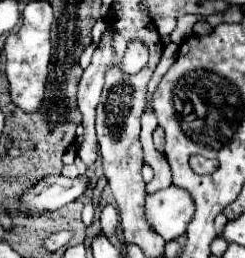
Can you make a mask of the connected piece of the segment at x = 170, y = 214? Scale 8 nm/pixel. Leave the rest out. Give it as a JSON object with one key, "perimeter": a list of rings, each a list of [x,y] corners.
{"perimeter":[[[169,185],[153,195],[147,195],[147,219],[151,227],[165,239],[173,241],[183,235],[195,213],[195,201],[177,185]]]}

